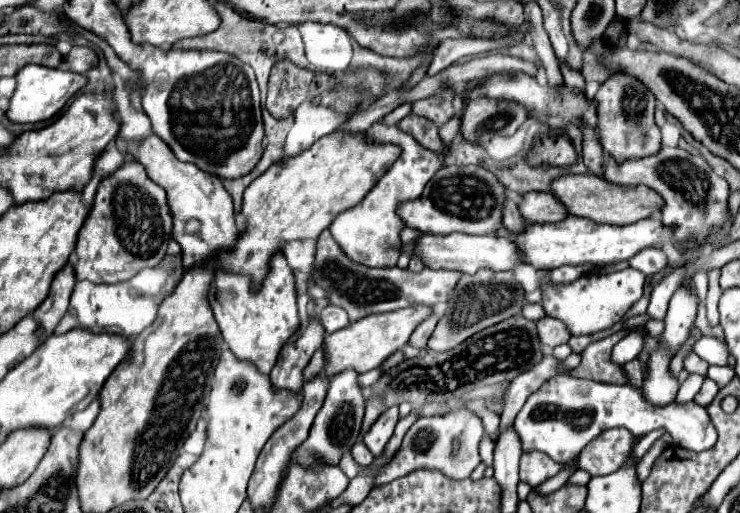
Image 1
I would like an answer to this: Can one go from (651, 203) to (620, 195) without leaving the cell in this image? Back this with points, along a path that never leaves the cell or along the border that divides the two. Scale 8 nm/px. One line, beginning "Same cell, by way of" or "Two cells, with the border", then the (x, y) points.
Same cell, by way of (636, 196)

